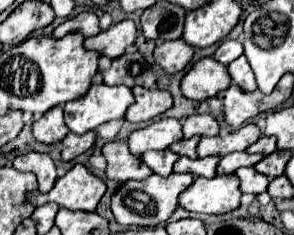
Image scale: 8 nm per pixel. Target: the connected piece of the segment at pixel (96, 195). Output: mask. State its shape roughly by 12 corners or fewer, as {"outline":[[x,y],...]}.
{"outline":[[83,164],[57,178],[49,192],[27,192],[33,206],[57,202],[95,212],[105,182]]}

